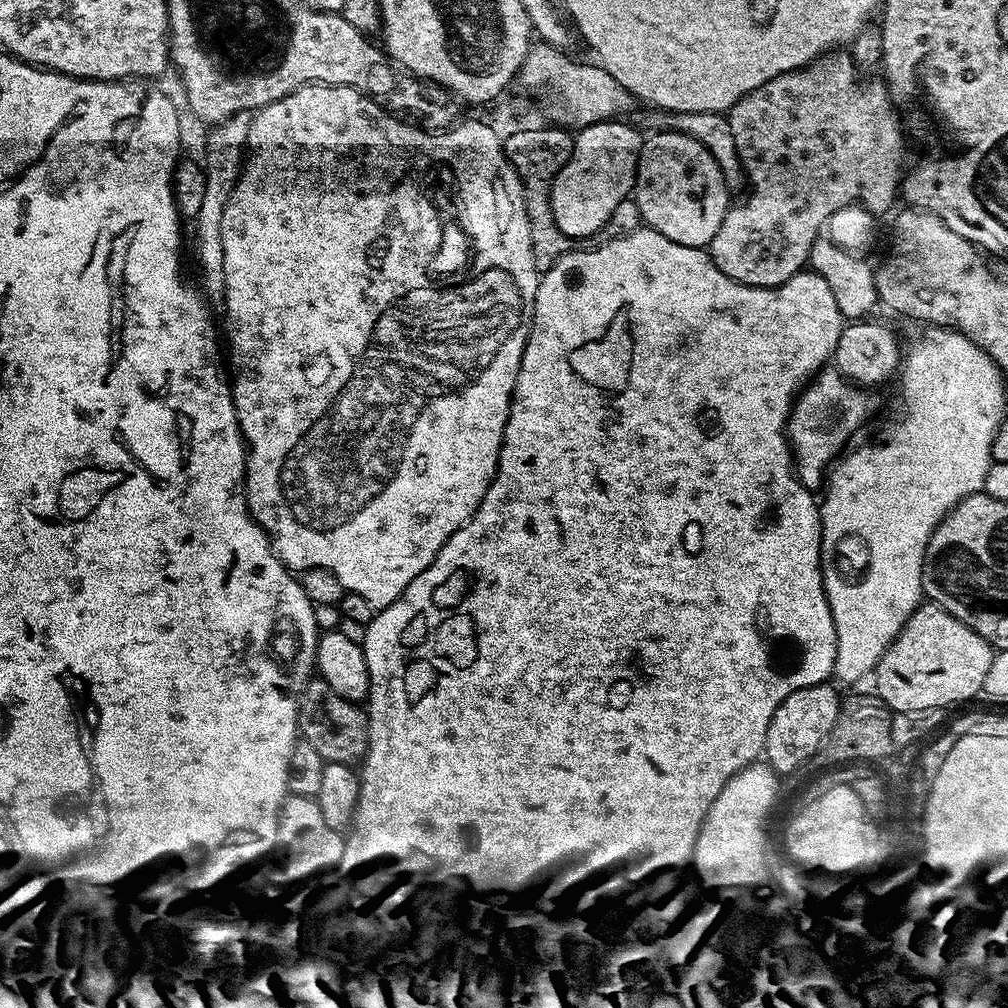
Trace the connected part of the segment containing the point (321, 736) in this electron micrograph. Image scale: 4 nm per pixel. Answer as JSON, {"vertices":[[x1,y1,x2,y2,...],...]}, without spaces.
{"vertices":[[313,678,305,686,298,707,299,735,310,742,327,763,356,766,363,761,368,752,368,713,359,703,334,694,325,680]]}

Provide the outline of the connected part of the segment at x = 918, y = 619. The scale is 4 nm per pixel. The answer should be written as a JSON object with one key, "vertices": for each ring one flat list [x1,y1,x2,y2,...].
{"vertices":[[924,602,902,625,900,633,877,662,874,692,893,713,948,708,981,695,993,655,992,645,970,630,970,626,958,622,945,608]]}

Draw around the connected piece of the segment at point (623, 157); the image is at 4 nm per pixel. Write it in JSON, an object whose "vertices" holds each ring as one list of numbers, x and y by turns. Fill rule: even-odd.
{"vertices":[[623,119,603,120,579,129,572,142,572,153,552,183,552,213,562,234,579,242,599,234,610,214,633,195,636,167,645,137,641,129]]}

